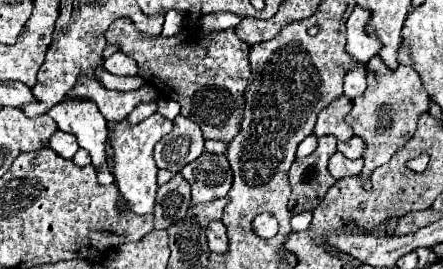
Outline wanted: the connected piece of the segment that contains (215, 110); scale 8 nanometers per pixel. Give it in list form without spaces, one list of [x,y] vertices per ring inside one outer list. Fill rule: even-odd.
[[[116,19],[108,31],[106,41],[116,45],[122,53],[138,63],[138,75],[158,89],[160,97],[174,99],[182,107],[182,115],[198,123],[204,139],[230,143],[242,125],[244,89],[250,77],[248,45],[240,41],[234,29],[204,35],[198,23],[186,23],[174,37],[148,37],[140,33],[130,19]]]

